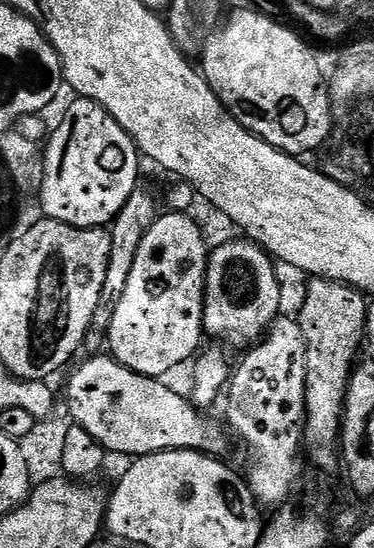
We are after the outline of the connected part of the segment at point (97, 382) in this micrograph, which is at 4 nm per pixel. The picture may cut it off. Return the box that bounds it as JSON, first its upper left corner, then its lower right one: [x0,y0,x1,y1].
[68,356,229,456]

